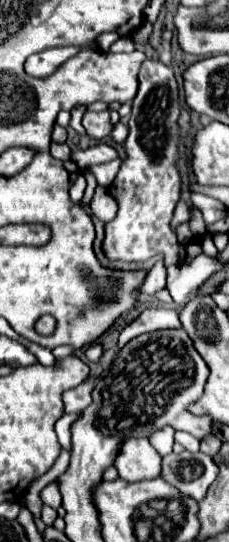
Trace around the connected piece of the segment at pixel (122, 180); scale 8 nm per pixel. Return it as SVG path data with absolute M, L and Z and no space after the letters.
M147 58L139 70L139 92L133 100L133 114L129 120L129 136L125 140L127 160L109 192L119 202L115 220L105 226L103 252L109 260L145 262L155 254L163 254L167 266L179 260L179 240L169 228L175 204L181 196L181 178L175 168L175 152L179 140L179 92L173 70L157 58Z

